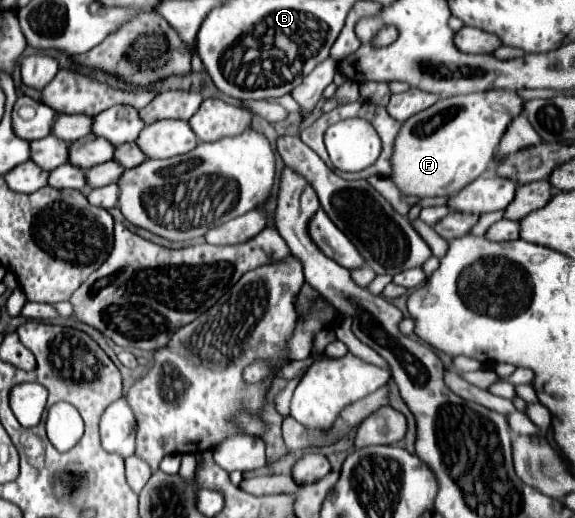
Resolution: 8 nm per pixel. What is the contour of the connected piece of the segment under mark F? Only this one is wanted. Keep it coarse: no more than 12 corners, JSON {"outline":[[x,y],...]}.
{"outline":[[517,91],[439,99],[409,117],[391,179],[451,197],[489,169]]}

